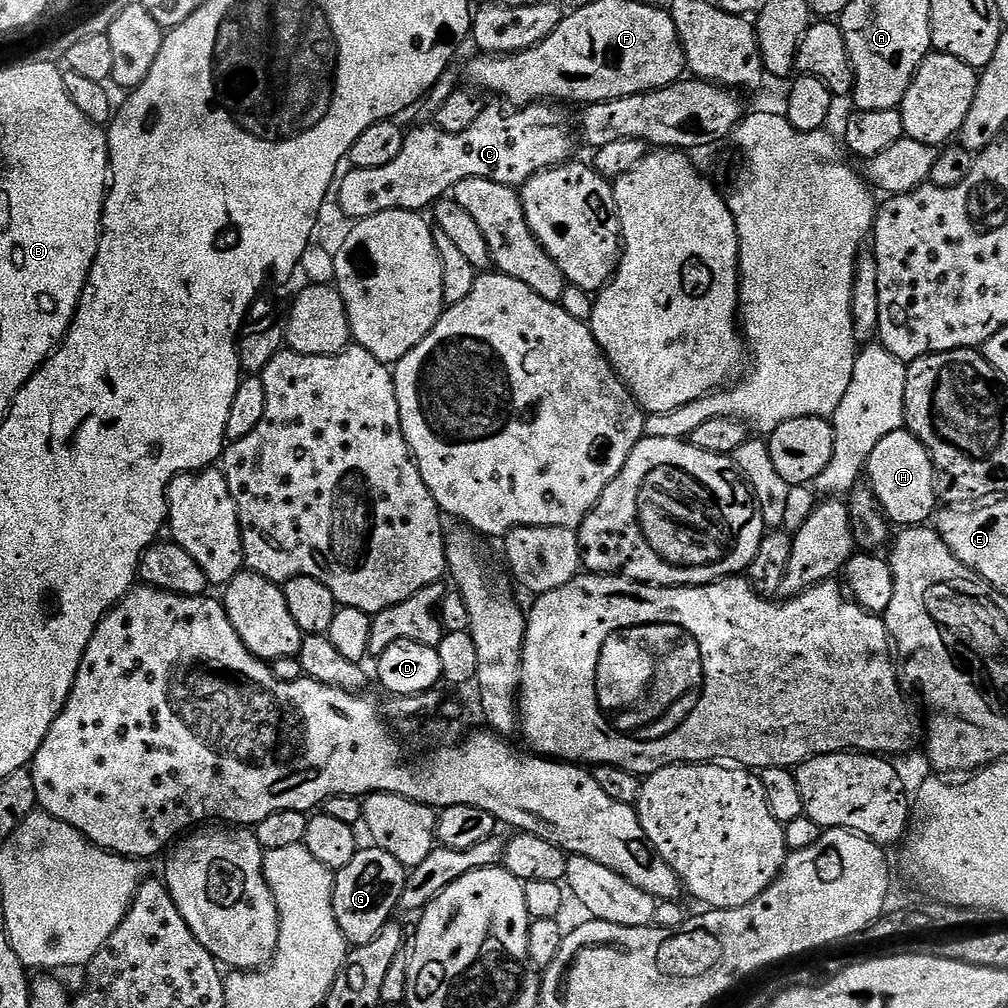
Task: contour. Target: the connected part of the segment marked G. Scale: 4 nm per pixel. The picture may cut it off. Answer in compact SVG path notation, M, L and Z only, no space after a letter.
M375 846L367 847L357 850L348 865L335 873L332 886L334 918L352 946L375 944L381 939L380 931L387 926L392 911L395 913L399 909L408 877L402 862L398 862L394 854L386 854L386 850Z

